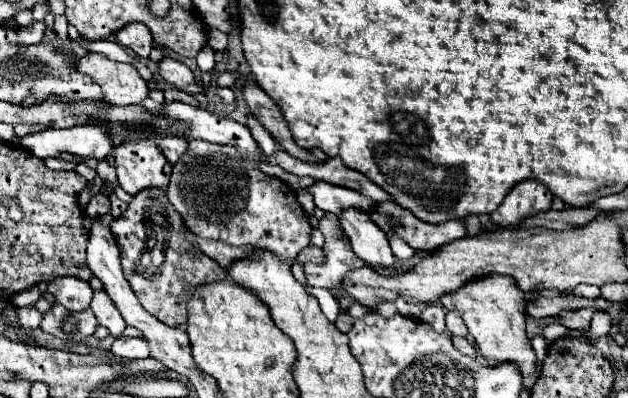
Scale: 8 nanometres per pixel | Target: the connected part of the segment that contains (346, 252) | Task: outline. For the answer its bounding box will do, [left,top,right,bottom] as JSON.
[305,213,365,289]

